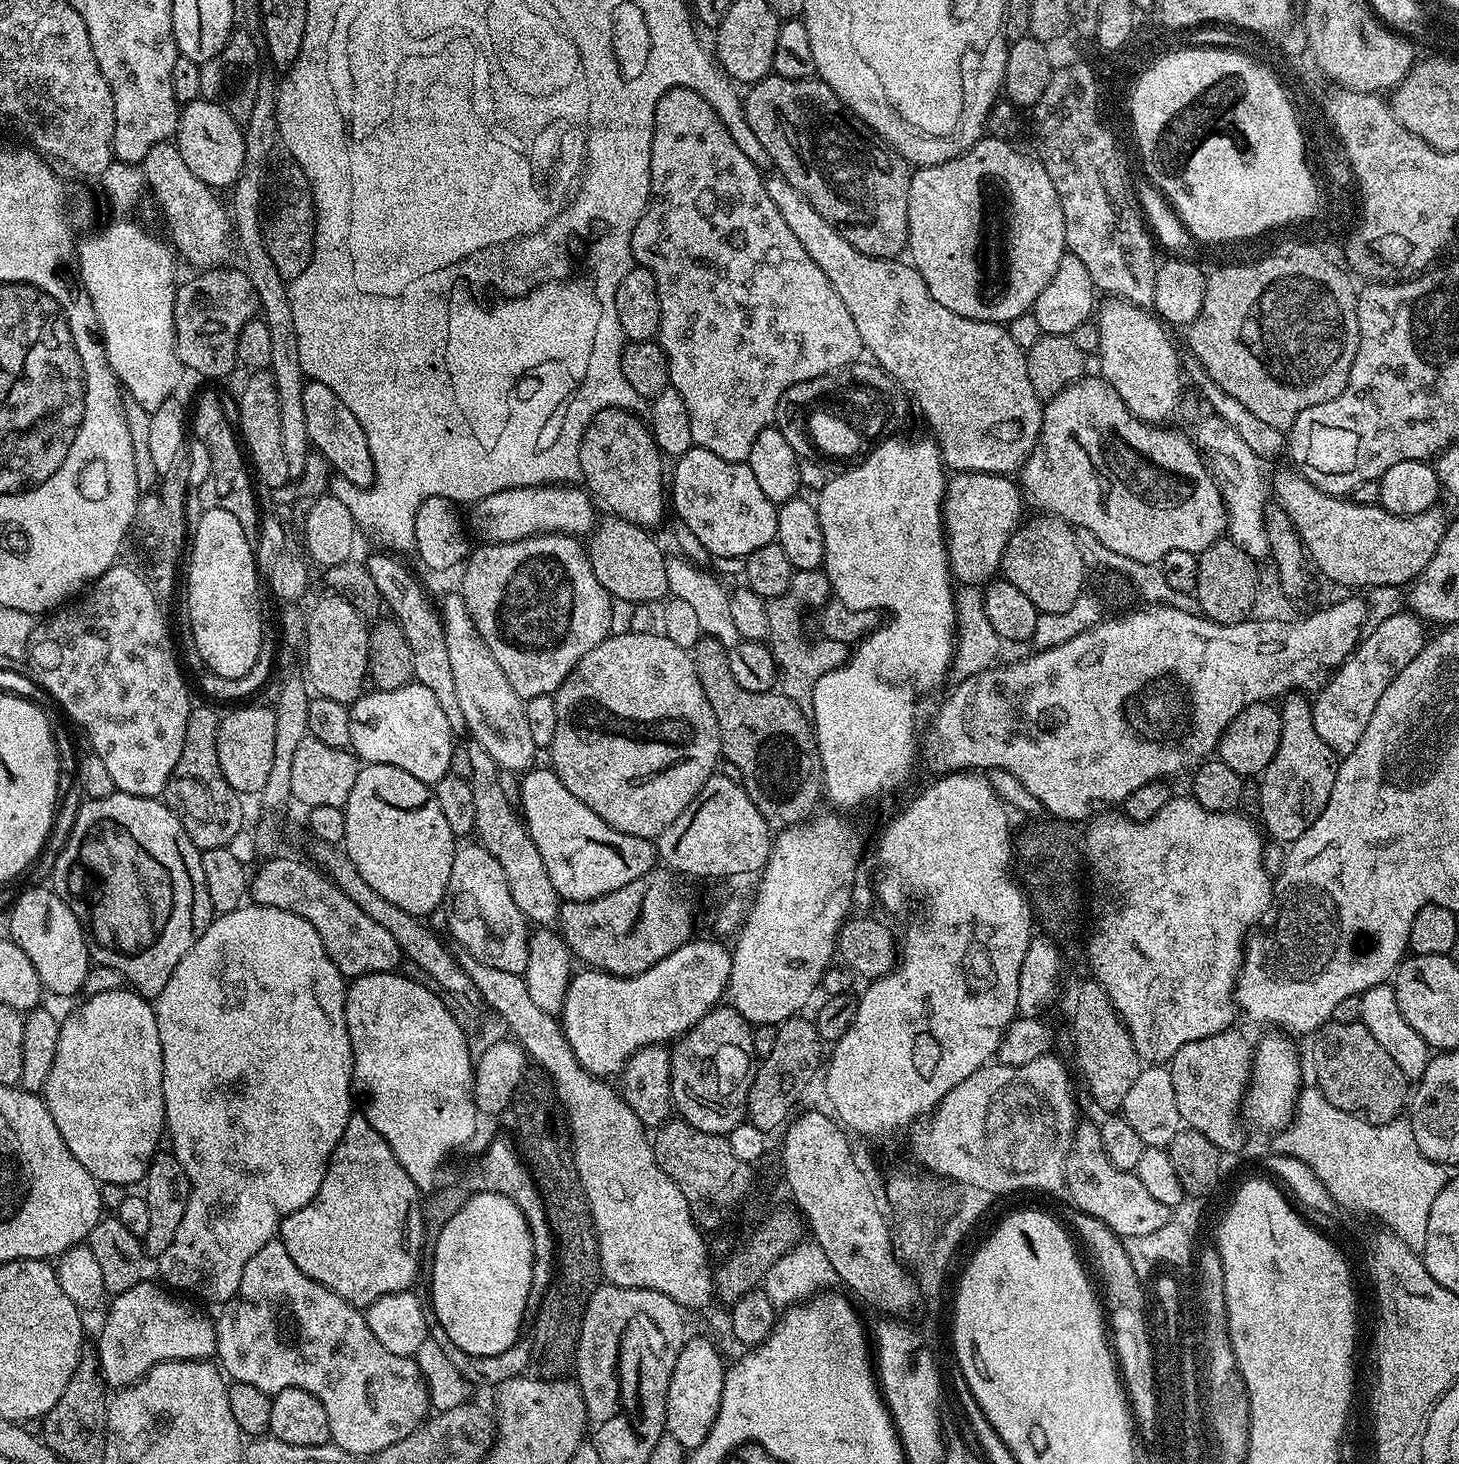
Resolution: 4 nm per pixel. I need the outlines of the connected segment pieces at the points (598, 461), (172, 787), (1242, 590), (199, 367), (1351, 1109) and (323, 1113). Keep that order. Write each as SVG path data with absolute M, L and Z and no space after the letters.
M607 408L602 410L586 426L582 434L580 447L580 474L585 489L601 505L605 504L607 511L629 523L639 525L647 530L654 529L656 523L664 516L664 500L666 504L666 472L660 469L662 453L654 442L649 425L640 421L641 417L634 412L627 412L625 408Z
M193 707L186 722L186 742L182 742L182 758L164 787L163 801L182 822L186 834L197 848L226 848L230 838L245 827L241 793L235 792L218 766L218 726L221 713L212 708Z
M1230 538L1215 540L1205 552L1199 553L1194 597L1204 617L1219 624L1237 624L1249 619L1260 588L1260 572L1256 568L1259 568L1257 561Z
M231 266L214 267L197 273L196 277L177 287L175 296L175 338L176 353L181 365L206 377L224 378L238 366L237 344L235 338L242 326L255 317L258 305L254 290L243 269Z
M1329 1022L1321 1026L1311 1040L1315 1087L1320 1088L1334 1106L1372 1124L1390 1123L1405 1111L1410 1100L1410 1081L1364 1024Z
M248 902L229 912L219 913L208 923L194 946L182 954L182 962L174 966L174 974L170 974L170 982L166 982L162 994L154 997L158 1042L162 1042L162 1098L166 1136L172 1139L170 1151L178 1158L178 1162L182 1162L182 1170L186 1170L192 1187L186 1214L182 1214L182 1223L174 1234L174 1242L170 1242L170 1246L166 1246L158 1258L159 1279L169 1289L205 1305L227 1304L234 1298L238 1282L242 1282L242 1270L246 1262L250 1262L250 1258L254 1258L262 1246L277 1239L280 1223L287 1216L309 1204L318 1194L332 1151L342 1138L342 1130L346 1130L346 1122L354 1115L354 1054L350 1034L346 1030L347 993L345 976L340 973L338 966L334 966L330 954L326 954L326 946L322 946L322 938L318 938L318 930L314 930L306 918L298 918L298 914L290 914L286 910Z

